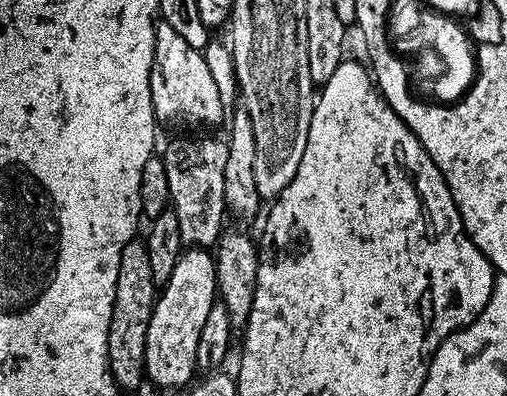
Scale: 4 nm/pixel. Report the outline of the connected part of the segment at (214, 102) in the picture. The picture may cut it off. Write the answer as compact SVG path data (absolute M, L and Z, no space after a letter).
M159 20L154 28L152 76L149 77L155 120L168 127L208 127L225 120L218 86L204 54L192 49L172 25Z

